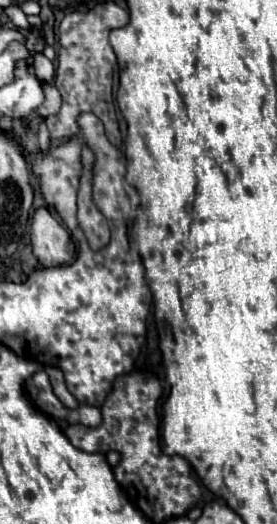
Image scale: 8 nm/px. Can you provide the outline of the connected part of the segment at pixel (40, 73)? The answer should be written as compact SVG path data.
M37 55L35 57L35 75L37 75L39 81L45 81L45 83L53 81L55 67L53 67L53 63L45 55Z

